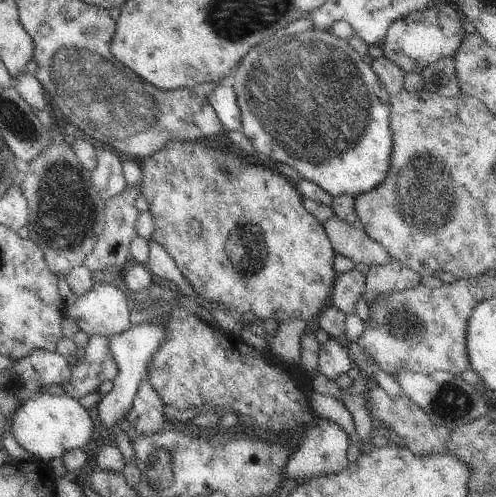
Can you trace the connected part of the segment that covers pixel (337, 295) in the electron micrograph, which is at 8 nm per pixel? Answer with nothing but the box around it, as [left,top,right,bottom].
[331,269,364,314]

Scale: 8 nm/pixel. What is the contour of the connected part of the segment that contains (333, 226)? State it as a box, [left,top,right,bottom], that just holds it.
[324,216,393,267]

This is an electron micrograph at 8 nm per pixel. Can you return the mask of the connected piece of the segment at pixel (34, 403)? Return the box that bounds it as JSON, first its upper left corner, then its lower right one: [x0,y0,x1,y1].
[10,394,94,462]

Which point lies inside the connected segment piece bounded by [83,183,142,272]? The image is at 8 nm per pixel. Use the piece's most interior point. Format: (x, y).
(112, 250)

